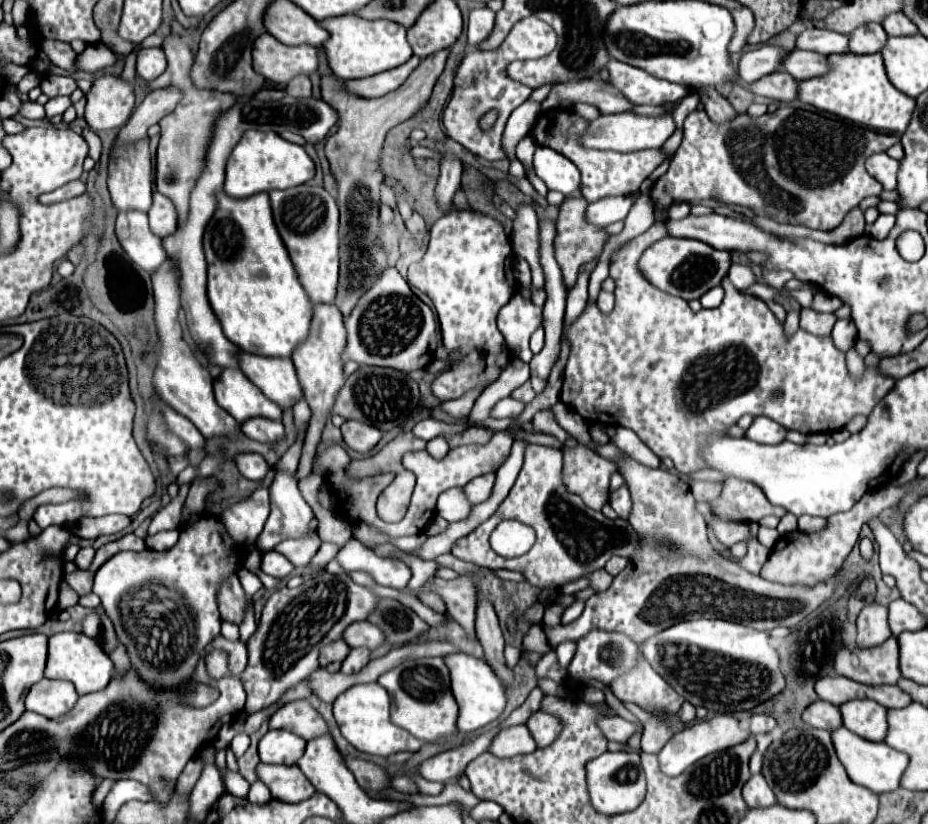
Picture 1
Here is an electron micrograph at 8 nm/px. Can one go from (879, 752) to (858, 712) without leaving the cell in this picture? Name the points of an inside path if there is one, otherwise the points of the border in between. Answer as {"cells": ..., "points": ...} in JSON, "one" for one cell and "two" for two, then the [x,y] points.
{"cells":"two","points":[[843,726],[868,741],[884,742]]}

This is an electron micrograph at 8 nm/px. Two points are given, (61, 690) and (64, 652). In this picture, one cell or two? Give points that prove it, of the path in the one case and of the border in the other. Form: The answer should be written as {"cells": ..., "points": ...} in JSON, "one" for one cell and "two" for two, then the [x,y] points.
{"cells":"two","points":[[44,678],[69,681],[70,683],[74,684],[74,687],[76,687],[76,691],[81,696]]}

